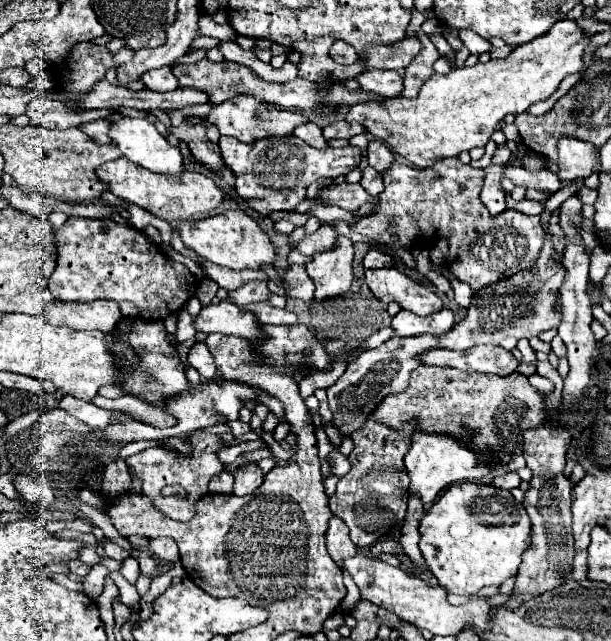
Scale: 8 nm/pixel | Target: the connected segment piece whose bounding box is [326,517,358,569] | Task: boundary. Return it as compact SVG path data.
M332 517L330 519L330 527L326 531L326 545L328 545L328 553L332 557L332 561L342 569L342 561L348 557L356 555L356 545L352 543L350 535L348 535L348 527L340 517Z

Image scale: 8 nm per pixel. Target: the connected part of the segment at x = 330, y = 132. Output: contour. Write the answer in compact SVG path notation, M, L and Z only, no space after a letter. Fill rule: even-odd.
M340 119L340 121L334 121L332 125L328 125L328 127L324 127L324 137L326 139L350 139L350 137L354 137L354 135L360 135L360 133L364 133L366 131L366 127L364 125L360 125L360 123L348 123L348 121L344 121L344 119Z

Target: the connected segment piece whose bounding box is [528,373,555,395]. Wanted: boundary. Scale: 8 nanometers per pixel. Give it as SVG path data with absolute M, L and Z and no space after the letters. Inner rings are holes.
M537 373L529 376L528 379L532 386L534 386L539 392L545 393L545 395L550 394L554 390L555 386L553 382Z

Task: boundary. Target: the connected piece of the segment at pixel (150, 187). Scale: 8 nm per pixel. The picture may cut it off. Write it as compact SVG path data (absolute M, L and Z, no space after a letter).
M120 157L116 161L100 165L96 171L96 177L108 187L110 193L120 197L126 203L134 203L152 215L168 221L168 223L178 223L180 219L200 219L210 215L212 211L218 209L222 203L222 191L214 183L212 177L196 171L184 171L178 177L174 175L158 175L142 169L140 165L134 165L126 161L126 157Z

